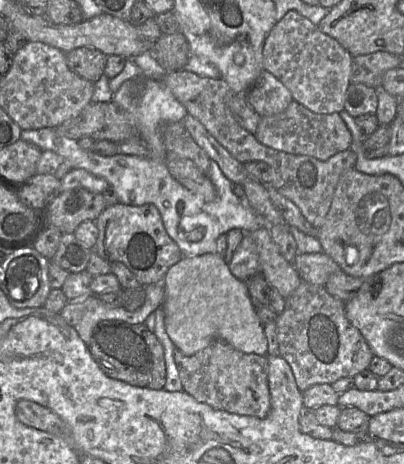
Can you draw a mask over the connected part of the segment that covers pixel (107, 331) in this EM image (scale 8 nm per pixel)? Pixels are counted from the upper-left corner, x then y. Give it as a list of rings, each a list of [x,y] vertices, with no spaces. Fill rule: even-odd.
[[[103,320],[92,329],[88,349],[108,377],[137,387],[163,389],[166,382],[164,348],[145,322],[129,324],[122,320]]]

